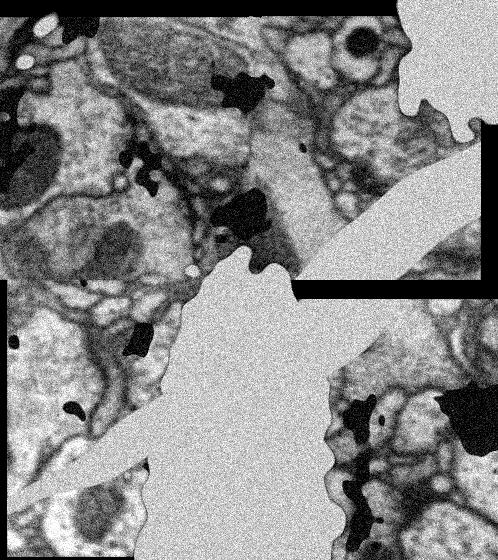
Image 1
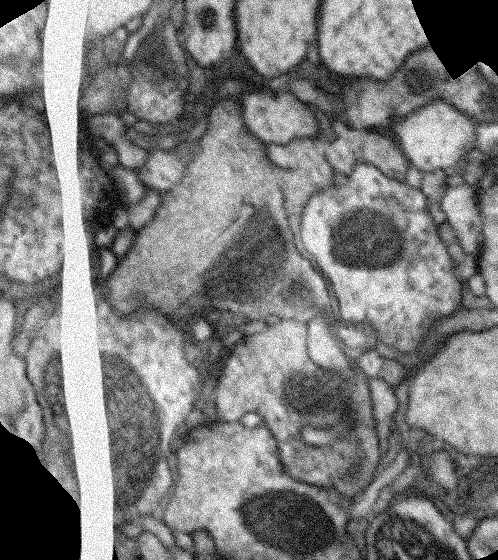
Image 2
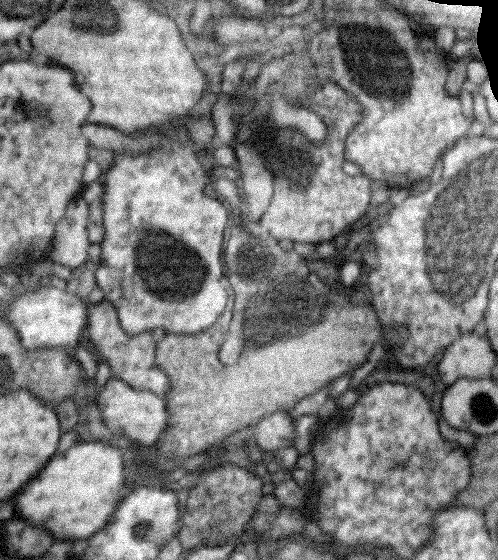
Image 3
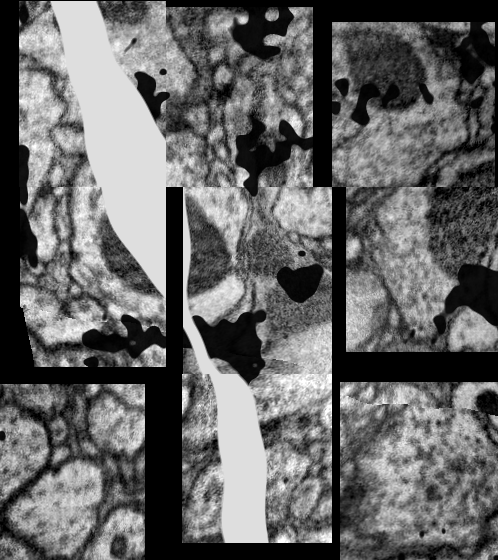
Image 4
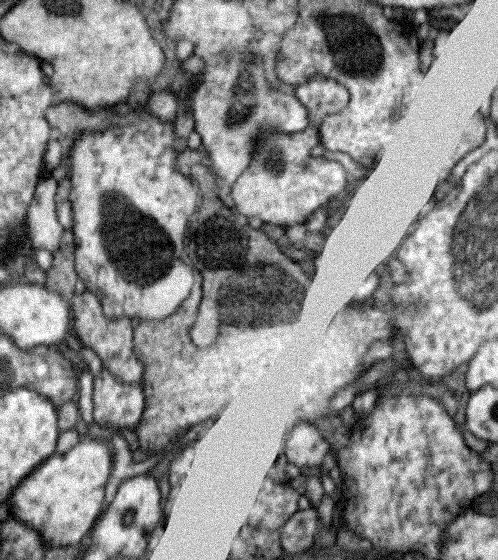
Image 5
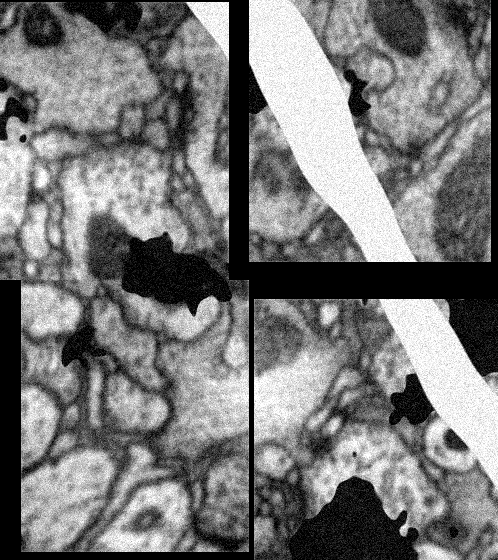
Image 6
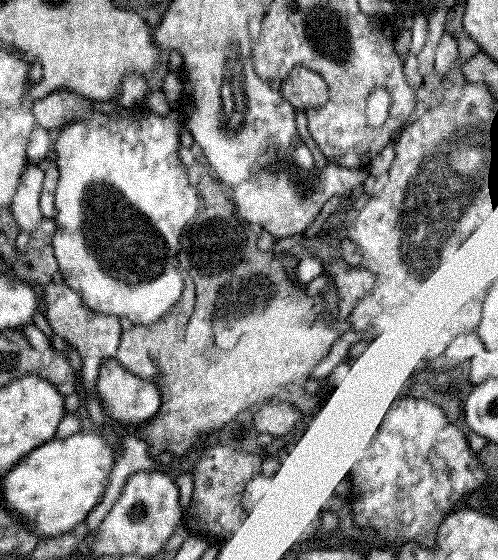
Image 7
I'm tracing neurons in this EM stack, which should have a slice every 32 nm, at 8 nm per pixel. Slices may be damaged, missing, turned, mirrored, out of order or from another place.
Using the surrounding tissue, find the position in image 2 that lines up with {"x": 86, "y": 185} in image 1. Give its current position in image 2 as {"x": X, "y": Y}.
{"x": 270, "y": 453}

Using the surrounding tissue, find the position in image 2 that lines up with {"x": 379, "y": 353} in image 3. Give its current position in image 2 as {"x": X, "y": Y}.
{"x": 102, "y": 294}

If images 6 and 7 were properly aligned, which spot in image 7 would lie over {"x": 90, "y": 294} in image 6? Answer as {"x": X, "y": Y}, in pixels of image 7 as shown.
{"x": 47, "y": 282}

